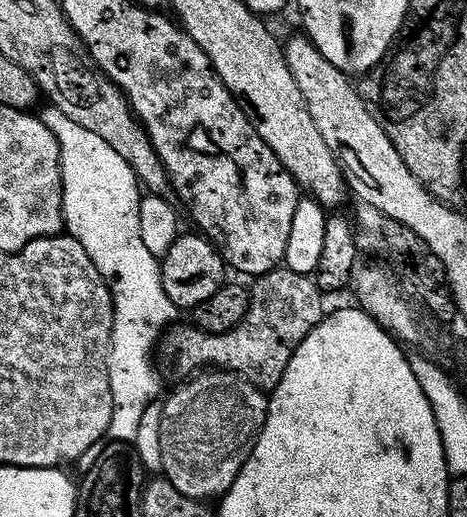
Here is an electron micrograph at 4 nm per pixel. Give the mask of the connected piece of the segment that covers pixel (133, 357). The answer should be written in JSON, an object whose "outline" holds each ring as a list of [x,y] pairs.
{"outline":[[[58,113],[56,119],[51,130],[53,136],[59,138],[63,224],[66,233],[72,234],[81,248],[89,252],[93,264],[97,264],[97,272],[101,272],[107,281],[113,300],[113,332],[107,357],[113,414],[106,437],[110,441],[133,444],[145,409],[160,397],[159,374],[151,363],[151,349],[176,321],[177,308],[169,296],[165,296],[159,271],[160,259],[141,241],[141,183],[133,168],[129,168],[129,164],[125,164],[125,160],[101,140],[101,136],[89,132],[89,128],[73,124],[64,114]]]}

